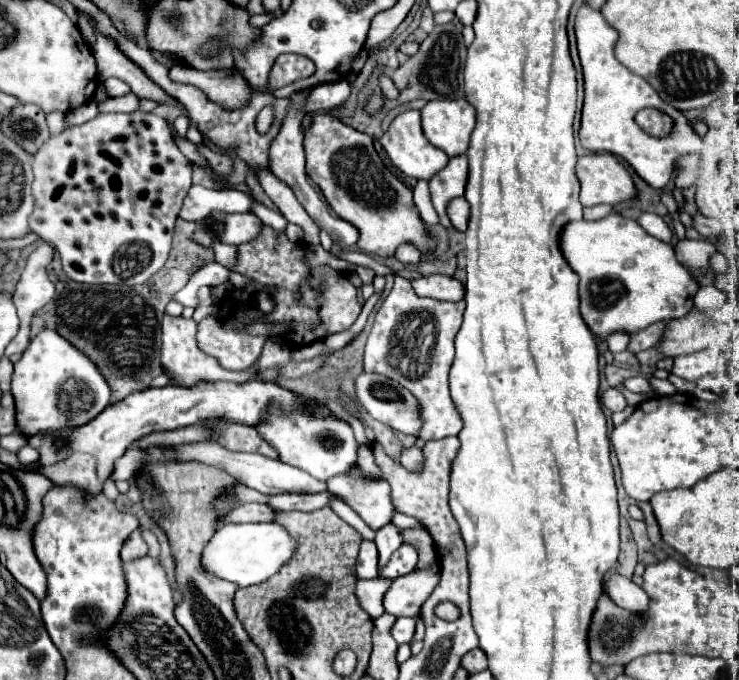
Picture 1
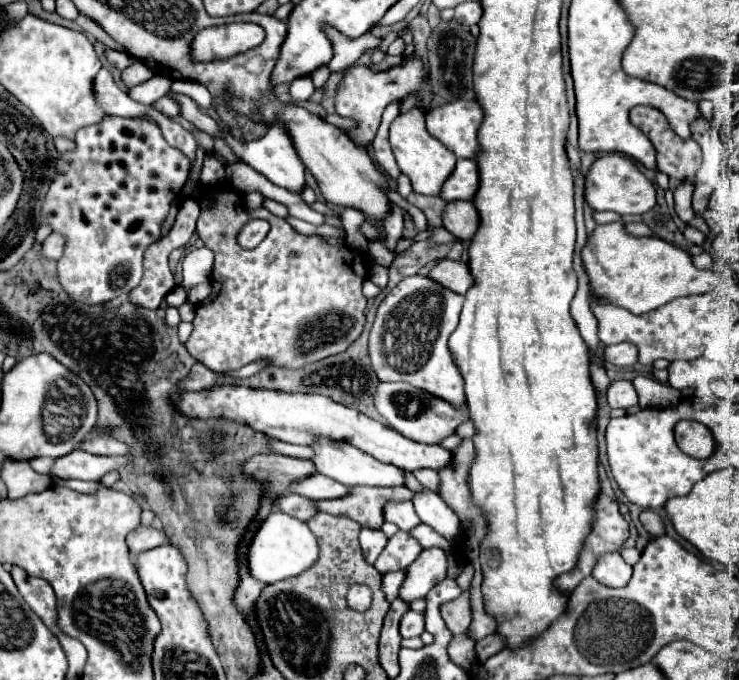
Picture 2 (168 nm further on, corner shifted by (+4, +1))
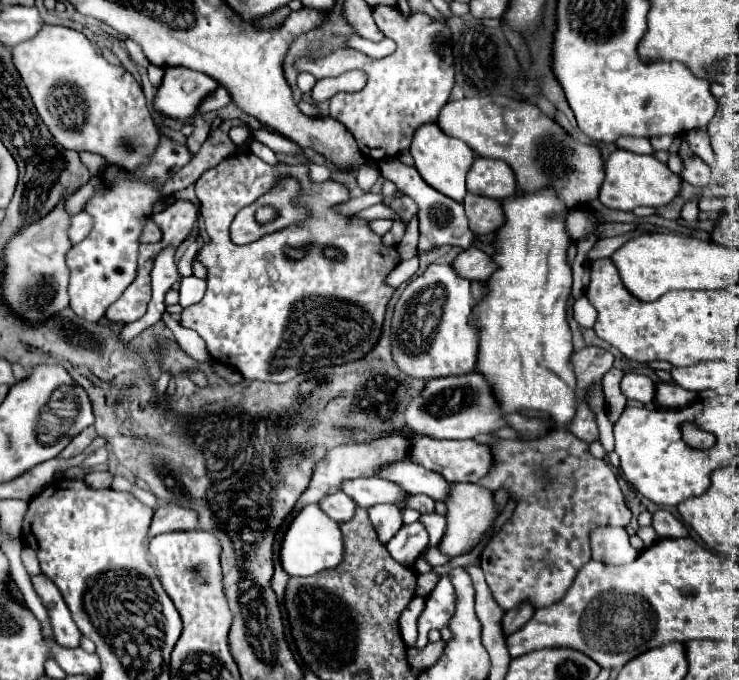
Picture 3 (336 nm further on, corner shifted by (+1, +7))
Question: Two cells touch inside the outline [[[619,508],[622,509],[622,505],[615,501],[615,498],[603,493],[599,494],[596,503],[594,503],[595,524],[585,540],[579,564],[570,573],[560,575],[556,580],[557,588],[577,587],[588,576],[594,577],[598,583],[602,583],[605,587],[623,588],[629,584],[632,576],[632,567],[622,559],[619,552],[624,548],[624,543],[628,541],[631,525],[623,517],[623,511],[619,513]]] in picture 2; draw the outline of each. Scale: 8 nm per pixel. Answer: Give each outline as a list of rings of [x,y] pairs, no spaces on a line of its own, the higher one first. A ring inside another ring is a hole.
[[[599,494],[596,503],[594,503],[594,519],[595,524],[593,530],[587,536],[584,543],[583,552],[579,558],[579,564],[573,568],[570,573],[560,575],[556,580],[556,586],[558,587],[577,587],[579,583],[583,582],[588,576],[592,576],[593,568],[602,555],[609,554],[611,552],[620,552],[624,548],[624,543],[628,541],[630,535],[630,523],[625,520],[624,513],[619,513],[619,508],[622,509],[622,505],[615,501],[615,498],[609,497],[605,494]]]
[[[619,552],[602,555],[593,568],[592,577],[605,587],[623,588],[629,584],[632,567],[629,566]]]

